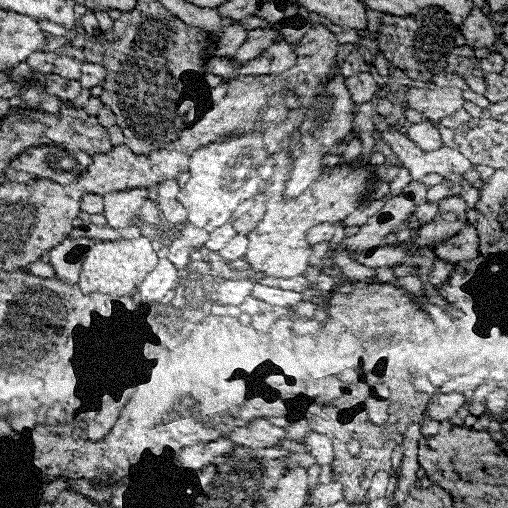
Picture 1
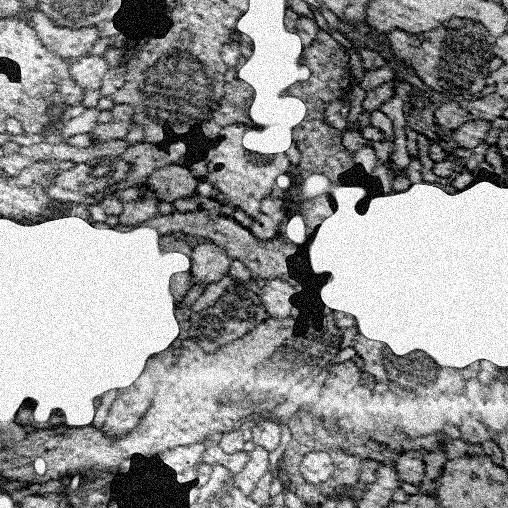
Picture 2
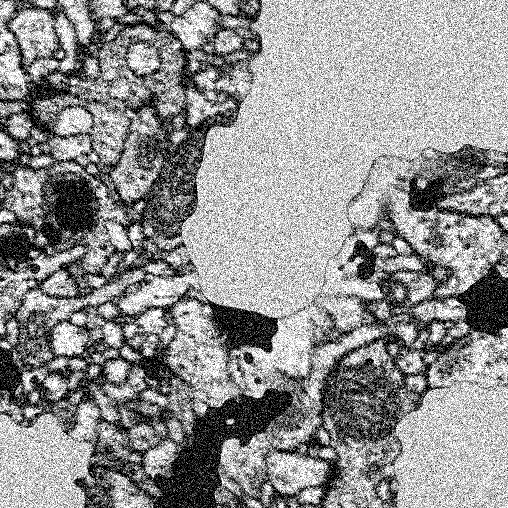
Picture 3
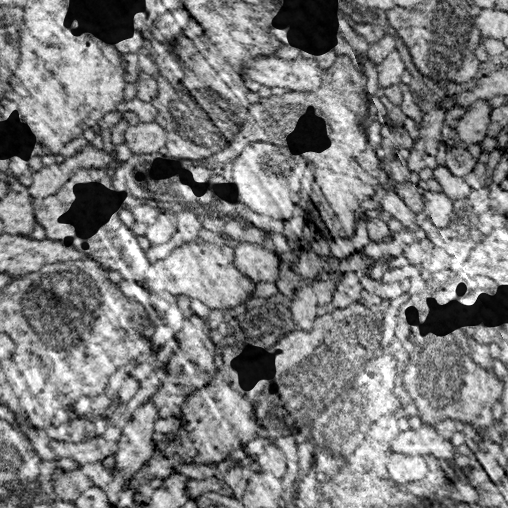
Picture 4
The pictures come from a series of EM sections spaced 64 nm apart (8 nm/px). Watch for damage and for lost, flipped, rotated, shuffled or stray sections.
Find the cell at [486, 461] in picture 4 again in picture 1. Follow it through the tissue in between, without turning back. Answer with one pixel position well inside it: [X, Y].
[497, 401]

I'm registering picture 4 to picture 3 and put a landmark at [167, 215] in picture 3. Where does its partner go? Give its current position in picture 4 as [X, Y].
[347, 349]

